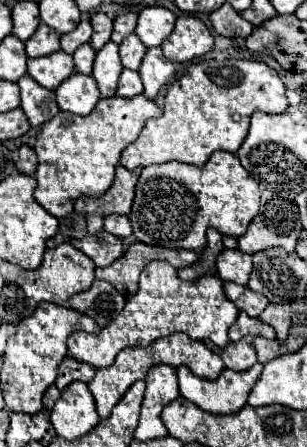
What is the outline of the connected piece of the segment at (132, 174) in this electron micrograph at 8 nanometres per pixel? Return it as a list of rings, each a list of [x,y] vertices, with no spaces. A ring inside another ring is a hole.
[[[123,165],[115,171],[115,181],[107,193],[101,197],[79,197],[75,201],[75,211],[81,215],[129,215],[131,203],[133,203],[133,191],[135,183],[139,179],[141,169],[125,169]]]

